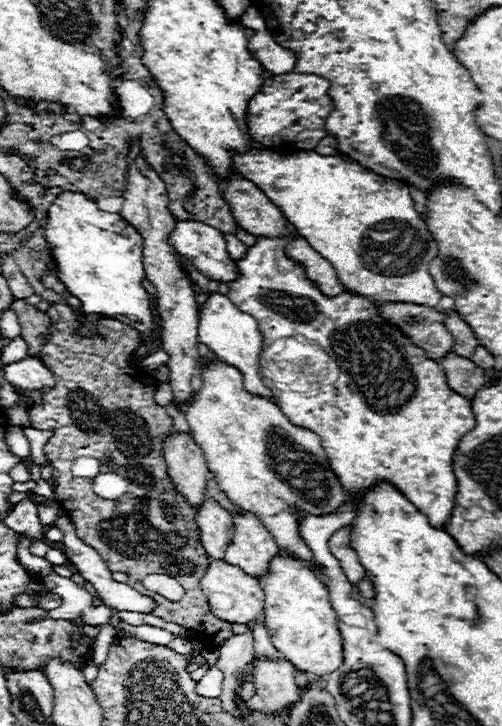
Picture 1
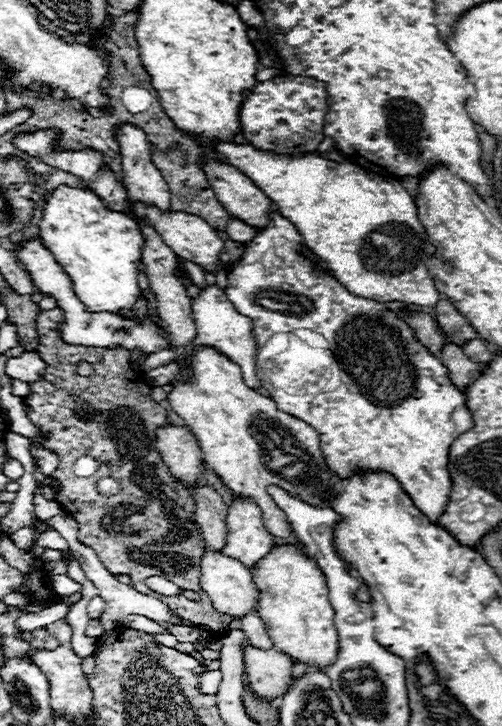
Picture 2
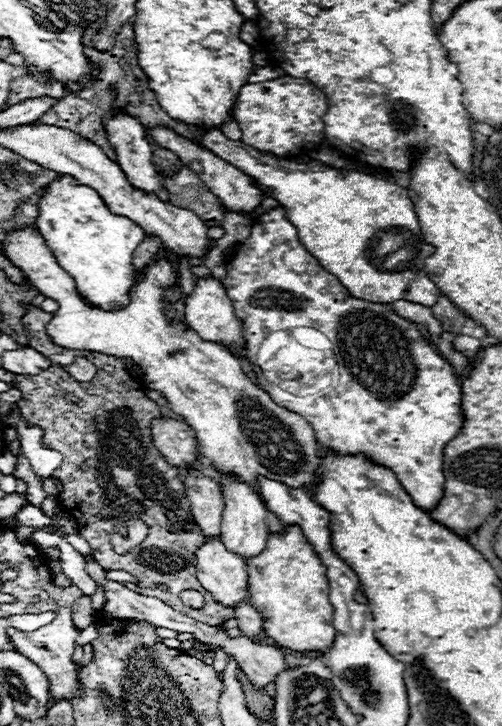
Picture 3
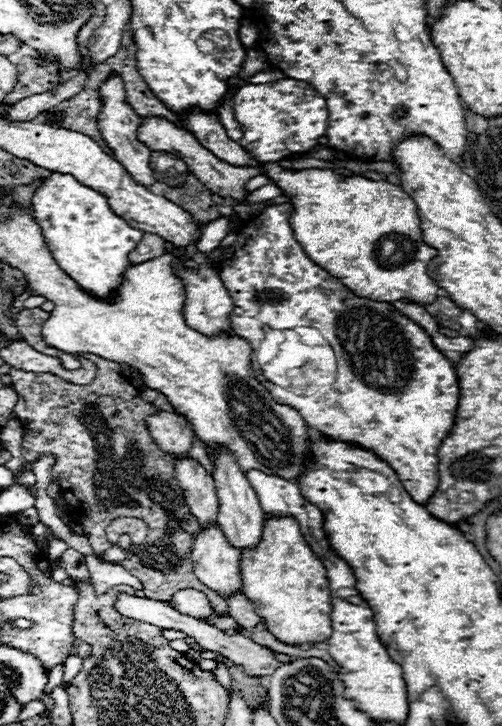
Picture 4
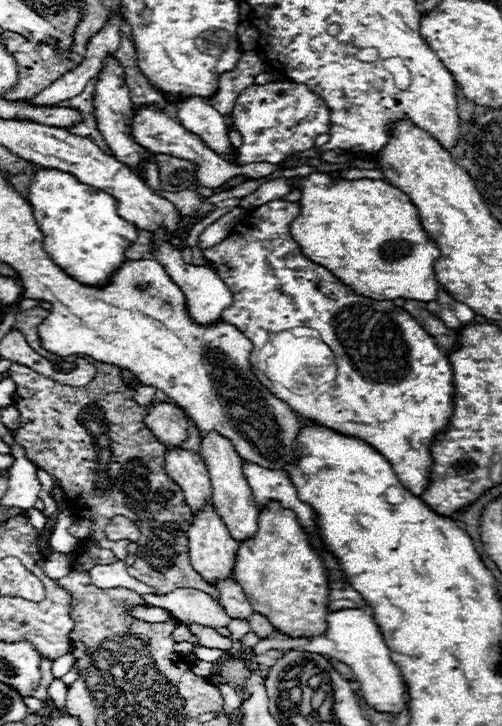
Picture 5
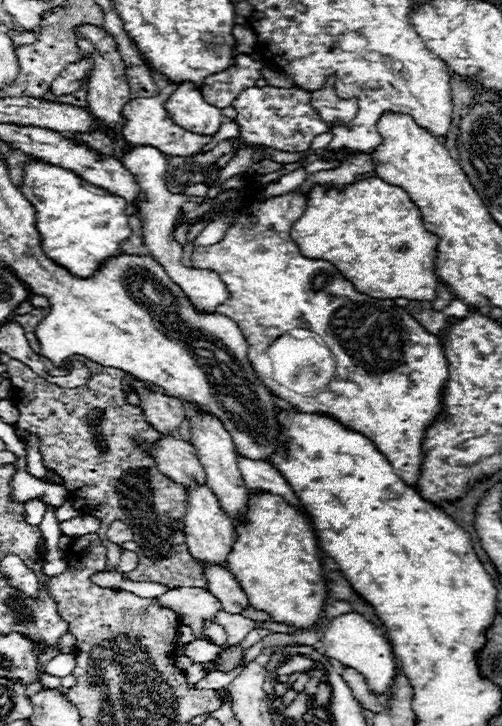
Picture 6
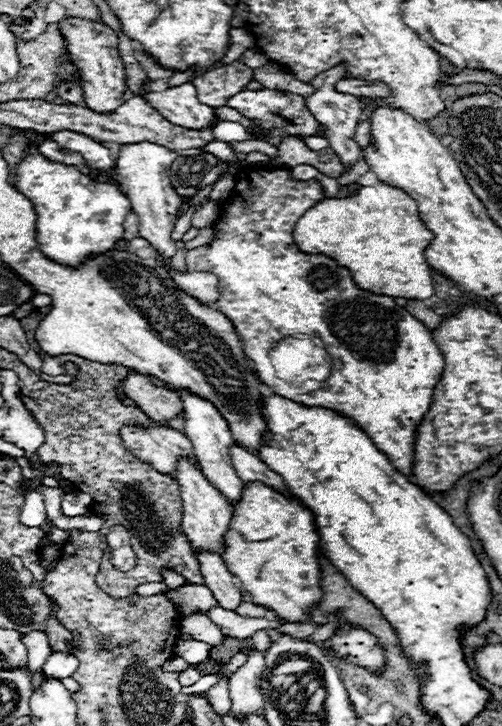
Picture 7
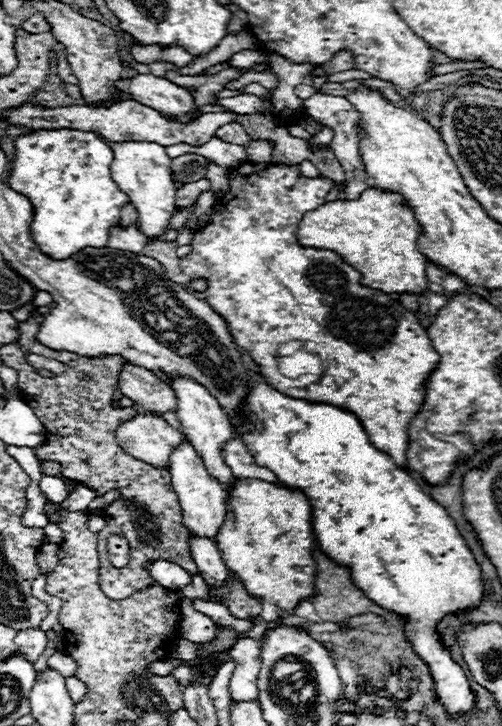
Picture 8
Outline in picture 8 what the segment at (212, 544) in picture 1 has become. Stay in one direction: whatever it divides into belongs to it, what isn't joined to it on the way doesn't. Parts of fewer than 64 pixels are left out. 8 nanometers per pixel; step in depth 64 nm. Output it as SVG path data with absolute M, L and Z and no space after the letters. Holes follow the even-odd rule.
M140 412L134 420L120 424L116 430L122 450L156 468L168 468L174 448L186 442L186 436L164 422L162 416Z

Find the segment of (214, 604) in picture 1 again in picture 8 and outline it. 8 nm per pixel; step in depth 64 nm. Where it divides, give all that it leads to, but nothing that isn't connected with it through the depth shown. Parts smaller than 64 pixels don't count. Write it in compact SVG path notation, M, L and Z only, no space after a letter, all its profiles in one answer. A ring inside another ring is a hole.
M184 444L180 448L176 448L170 456L170 474L172 474L172 484L174 484L174 492L178 494L178 502L180 502L180 508L182 508L182 524L184 528L192 534L192 536L206 536L206 538L216 538L220 528L222 528L222 522L226 518L226 512L228 512L228 494L226 490L220 486L218 480L214 480L200 456L196 454L196 450L192 448L192 444Z

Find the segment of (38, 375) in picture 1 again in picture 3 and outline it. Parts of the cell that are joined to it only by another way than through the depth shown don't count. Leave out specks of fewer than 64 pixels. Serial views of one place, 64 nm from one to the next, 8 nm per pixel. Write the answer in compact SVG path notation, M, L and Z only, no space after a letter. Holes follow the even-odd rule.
M20 346L18 350L6 352L2 356L2 368L20 376L36 376L48 366L50 366L50 360L46 360L42 354L26 346Z

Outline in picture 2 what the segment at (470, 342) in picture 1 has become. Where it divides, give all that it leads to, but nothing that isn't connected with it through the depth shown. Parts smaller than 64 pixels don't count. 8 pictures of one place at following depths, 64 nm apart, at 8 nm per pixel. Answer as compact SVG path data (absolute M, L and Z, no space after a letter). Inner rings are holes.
M440 300L440 304L434 308L434 314L442 330L450 336L452 344L458 344L462 348L468 340L478 338L478 334L468 324L468 320L448 300Z

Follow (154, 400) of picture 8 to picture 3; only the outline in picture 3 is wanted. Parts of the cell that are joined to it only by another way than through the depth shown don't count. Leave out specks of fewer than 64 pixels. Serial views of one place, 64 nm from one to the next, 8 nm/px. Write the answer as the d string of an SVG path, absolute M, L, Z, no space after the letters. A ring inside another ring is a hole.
M160 418L152 424L154 446L174 464L178 470L190 470L196 466L198 442L194 430L182 420Z

